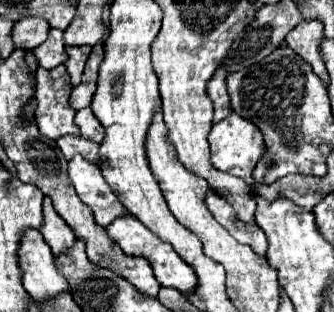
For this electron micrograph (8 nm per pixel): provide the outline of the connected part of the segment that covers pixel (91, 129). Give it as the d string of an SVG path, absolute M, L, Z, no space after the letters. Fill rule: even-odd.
M83 108L75 116L75 124L81 130L81 138L87 138L91 142L103 142L103 126L99 126L99 120L89 108Z

